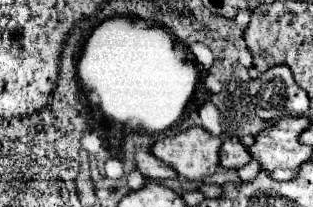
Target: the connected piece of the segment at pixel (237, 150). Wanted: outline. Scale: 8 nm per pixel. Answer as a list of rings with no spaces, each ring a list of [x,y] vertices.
[[[226,138],[220,146],[220,166],[224,168],[242,168],[244,164],[248,164],[252,158],[248,156],[248,150],[240,144],[240,142],[232,142],[230,138]]]

